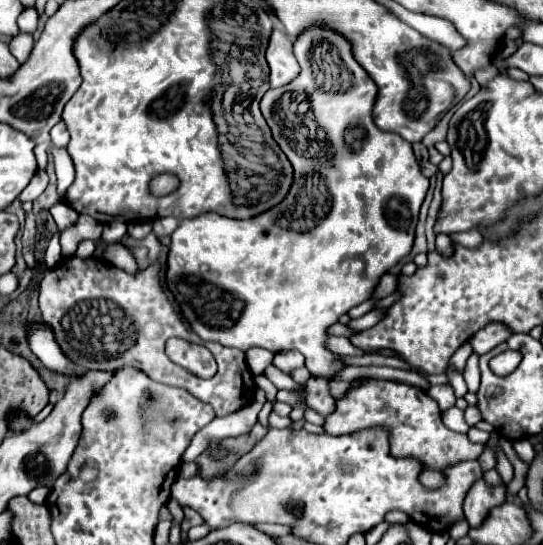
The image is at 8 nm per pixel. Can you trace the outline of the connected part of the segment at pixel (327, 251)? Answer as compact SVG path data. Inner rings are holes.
M313 25L313 27L307 27L303 33L299 33L293 39L293 47L295 47L295 57L297 57L297 61L301 65L301 73L291 83L287 83L283 87L277 87L277 89L269 89L261 99L261 113L263 113L267 125L273 131L273 139L277 141L277 145L281 147L281 151L287 155L287 159L291 161L291 165L295 169L295 185L291 187L291 193L285 197L285 201L275 205L275 209L269 209L267 213L261 213L259 217L253 217L253 219L247 219L247 221L227 219L227 217L217 215L217 213L203 213L203 215L197 215L193 219L183 219L179 223L179 227L171 235L165 281L167 281L167 289L173 293L177 305L179 305L185 321L191 325L191 329L203 341L215 341L215 343L235 347L235 349L241 349L241 351L247 351L247 349L251 349L255 345L265 347L269 351L295 349L295 351L305 355L307 369L309 369L309 373L313 377L331 379L339 371L343 371L347 365L343 363L341 355L333 353L327 347L329 327L335 325L341 315L349 313L349 309L353 309L353 307L361 305L363 301L371 299L381 275L387 273L393 265L397 265L399 261L403 261L411 253L413 241L415 241L415 227L417 227L419 207L421 207L421 203L425 199L425 193L429 189L429 179L421 175L419 165L415 161L415 155L411 151L411 145L407 141L403 141L395 133L385 133L385 131L375 127L373 117L371 117L371 109L373 109L373 103L377 99L377 85L367 75L367 71L355 61L353 47L347 41L347 37L343 37L341 33L335 33L335 29L329 29L325 25ZM313 153L331 153L331 163L329 163L329 159L315 157ZM305 219L321 219L321 221L313 229L299 231L299 227L301 227L301 223Z

